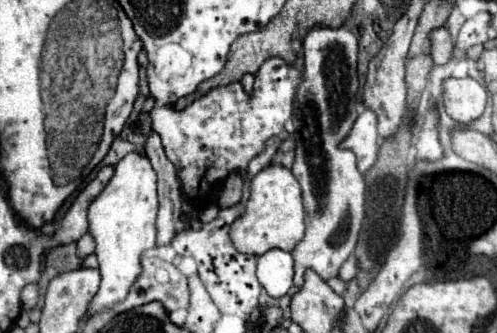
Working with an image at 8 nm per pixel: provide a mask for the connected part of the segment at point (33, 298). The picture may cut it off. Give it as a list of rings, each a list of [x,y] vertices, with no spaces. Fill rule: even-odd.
[[[32,283],[32,285],[26,285],[26,287],[22,289],[22,295],[20,295],[20,299],[22,299],[22,309],[24,309],[24,311],[30,311],[34,305],[37,305],[39,295],[40,291],[37,284]]]

